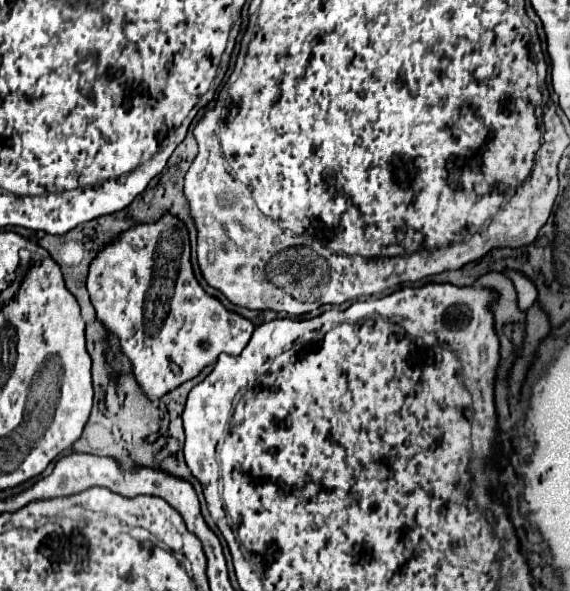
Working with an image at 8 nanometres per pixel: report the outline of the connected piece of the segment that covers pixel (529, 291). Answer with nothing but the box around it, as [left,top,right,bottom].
[504,269,538,310]

